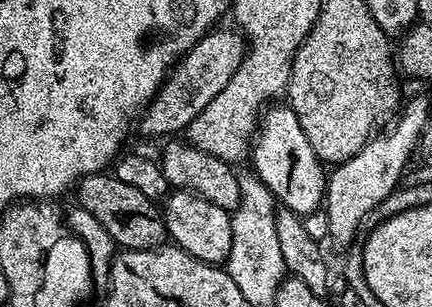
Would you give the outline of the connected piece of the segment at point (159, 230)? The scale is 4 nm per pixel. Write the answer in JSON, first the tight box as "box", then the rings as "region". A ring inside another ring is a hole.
{"box":[77,172,168,250],"region":[[[110,172],[91,173],[88,177],[82,177],[77,182],[78,189],[77,204],[89,211],[89,215],[93,215],[93,219],[97,219],[101,227],[105,227],[116,246],[124,250],[157,249],[168,240],[160,206],[154,200],[146,198],[136,187],[123,183]]]}

